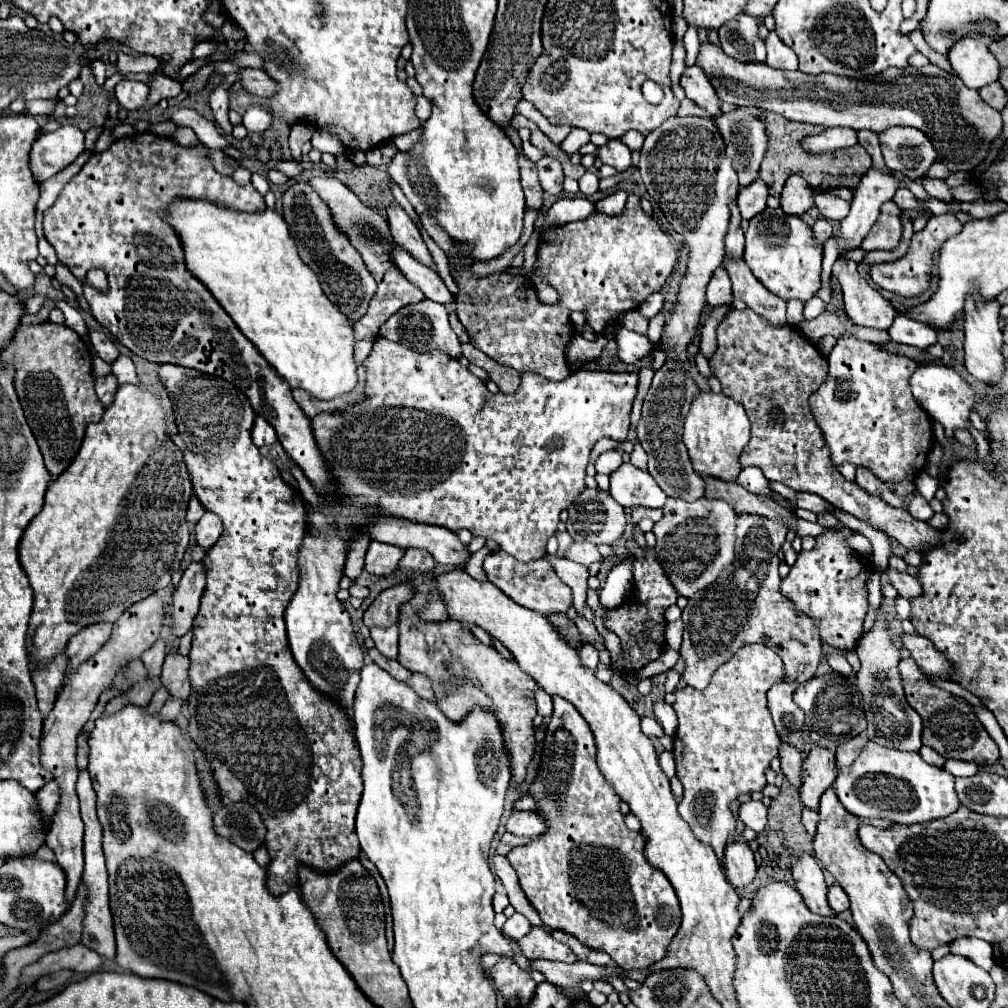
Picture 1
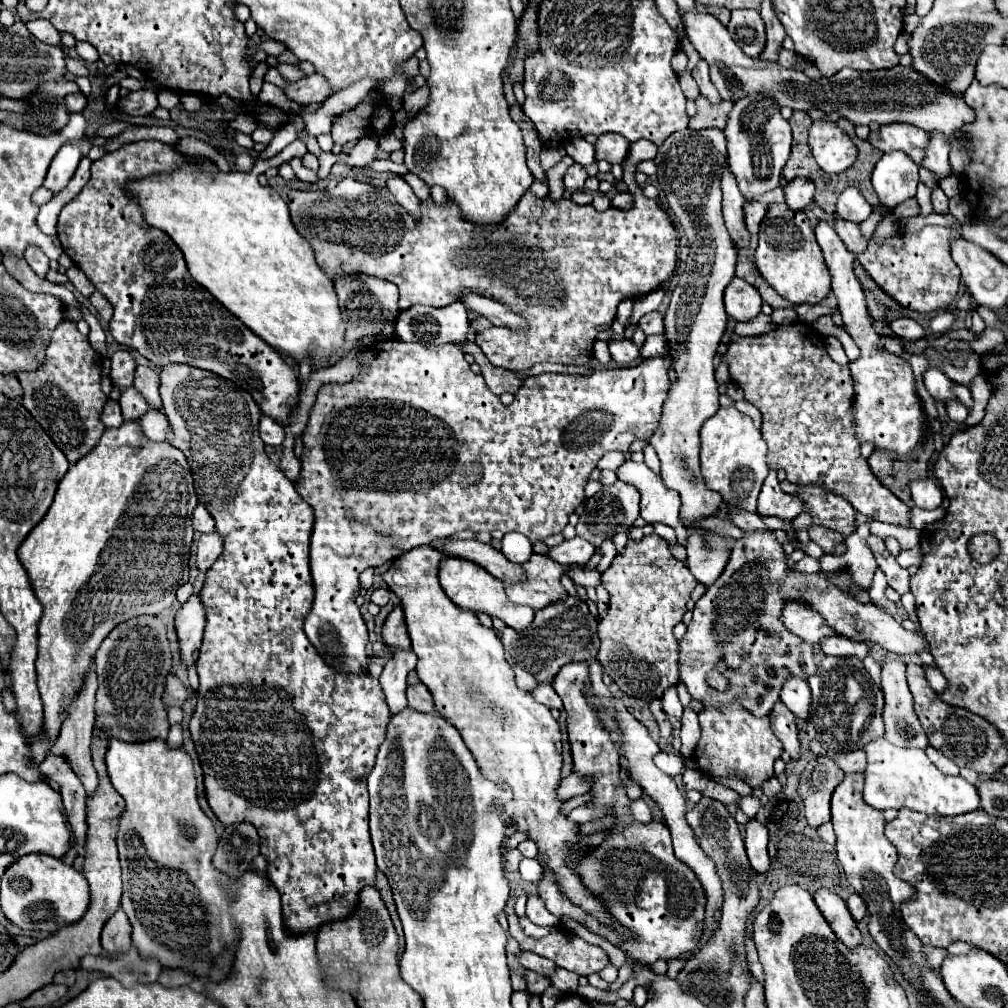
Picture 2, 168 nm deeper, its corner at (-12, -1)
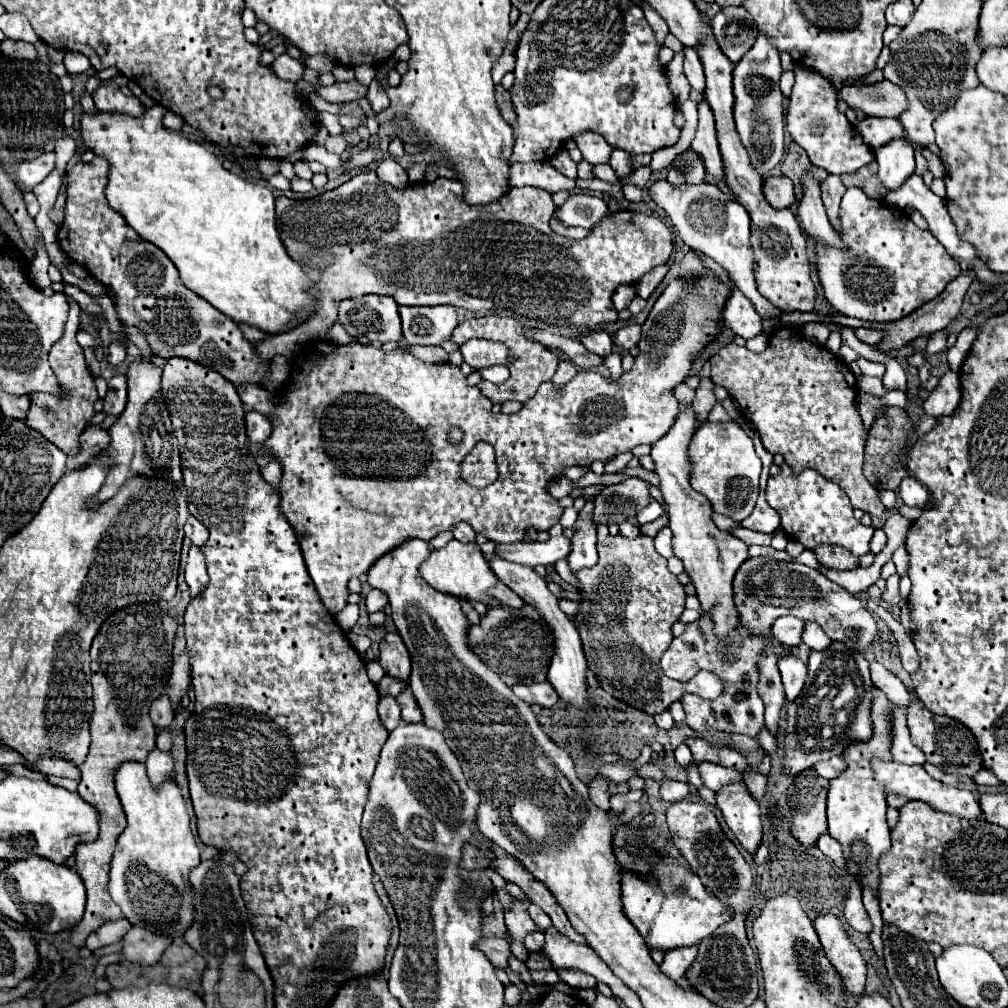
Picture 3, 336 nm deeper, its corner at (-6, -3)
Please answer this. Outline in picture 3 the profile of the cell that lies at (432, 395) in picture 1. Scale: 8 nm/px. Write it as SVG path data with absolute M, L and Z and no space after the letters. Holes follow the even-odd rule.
M714 275L714 279L702 279L702 283L686 283L684 279L672 279L668 283L668 287L664 289L664 293L658 297L656 305L652 307L646 323L642 325L642 339L638 343L640 355L634 359L634 367L628 373L622 373L622 377L616 383L610 383L606 377L602 377L600 373L594 371L578 371L578 375L562 389L562 391L554 391L552 383L542 383L538 393L522 405L522 409L514 415L504 415L492 413L492 403L490 399L486 399L478 387L470 387L466 383L466 377L462 375L460 367L452 365L452 363L426 363L416 359L414 355L406 353L404 349L394 349L392 353L384 353L382 349L376 349L372 345L360 345L360 343L348 343L348 345L336 345L336 343L328 343L328 341L312 341L310 345L310 353L308 353L308 343L298 351L298 359L292 361L292 375L288 379L288 385L284 387L282 395L278 397L278 407L274 409L274 413L268 417L272 423L272 435L270 439L266 439L266 447L270 449L272 457L282 465L282 479L278 485L280 491L280 511L284 513L284 517L288 519L288 523L292 525L296 539L300 543L308 573L316 585L316 591L322 597L324 607L330 611L330 615L336 615L338 611L342 611L346 607L346 599L348 599L348 581L350 577L360 577L362 573L366 573L372 563L376 559L380 559L382 555L390 553L394 547L398 547L402 541L406 539L424 539L430 541L434 535L452 529L454 523L458 521L466 521L474 527L476 533L484 535L488 541L494 543L518 543L526 537L526 529L534 527L536 531L548 531L552 525L558 523L560 515L562 515L562 507L558 505L556 499L552 499L552 495L548 493L548 485L552 479L556 479L562 469L566 467L574 467L574 465L590 465L592 461L600 459L600 461L608 461L612 457L616 457L618 453L626 453L632 447L640 445L640 443L656 443L662 435L666 435L666 431L670 431L670 423L674 423L674 419L678 417L680 411L680 403L674 397L674 387L680 385L686 375L692 369L694 363L694 355L698 355L708 343L712 343L720 329L722 323L722 307L726 305L726 295L730 295L732 291L732 283L724 283L718 275ZM452 427L460 427L464 431L464 441L454 447L448 443L448 433ZM478 441L488 441L494 445L496 449L496 463L498 463L498 473L500 477L496 479L494 485L488 487L470 487L460 473L460 463L464 461L464 457L472 451L472 447Z

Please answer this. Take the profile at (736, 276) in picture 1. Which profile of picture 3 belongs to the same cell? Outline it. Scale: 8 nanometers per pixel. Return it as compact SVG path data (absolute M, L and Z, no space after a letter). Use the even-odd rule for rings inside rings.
M706 99L698 101L698 131L692 141L692 149L698 151L704 157L706 171L718 179L724 179L724 169L722 169L722 155L718 149L716 141L716 129L714 129L714 115L710 111L710 105Z

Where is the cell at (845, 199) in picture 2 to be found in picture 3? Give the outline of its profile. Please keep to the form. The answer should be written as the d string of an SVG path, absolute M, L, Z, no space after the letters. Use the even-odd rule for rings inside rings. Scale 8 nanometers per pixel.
M850 187L840 203L842 231L838 237L846 243L846 251L822 247L810 239L816 251L816 269L820 285L828 303L846 317L856 317L872 323L898 321L924 303L936 299L946 285L960 275L960 267L930 231L918 229L910 217L896 209L886 207L886 201L866 197L858 187Z

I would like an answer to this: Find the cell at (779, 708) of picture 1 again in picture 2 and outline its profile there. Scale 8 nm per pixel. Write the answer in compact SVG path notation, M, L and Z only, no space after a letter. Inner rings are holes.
M790 677L782 691L780 691L780 701L802 721L808 721L808 713L810 713L810 687L806 681L798 679L798 677Z

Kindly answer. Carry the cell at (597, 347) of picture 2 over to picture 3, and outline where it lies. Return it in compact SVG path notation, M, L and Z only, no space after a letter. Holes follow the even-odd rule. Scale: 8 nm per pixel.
M616 352L605 357L604 365L610 370L610 375L612 375L611 382L615 383L623 373L621 354Z

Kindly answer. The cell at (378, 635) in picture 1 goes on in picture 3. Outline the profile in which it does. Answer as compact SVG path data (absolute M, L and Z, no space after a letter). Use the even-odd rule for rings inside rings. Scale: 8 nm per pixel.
M386 695L380 699L380 705L378 705L378 713L380 713L380 721L382 725L388 729L388 731L394 731L394 727L400 725L400 707L398 703L394 701L394 697Z

